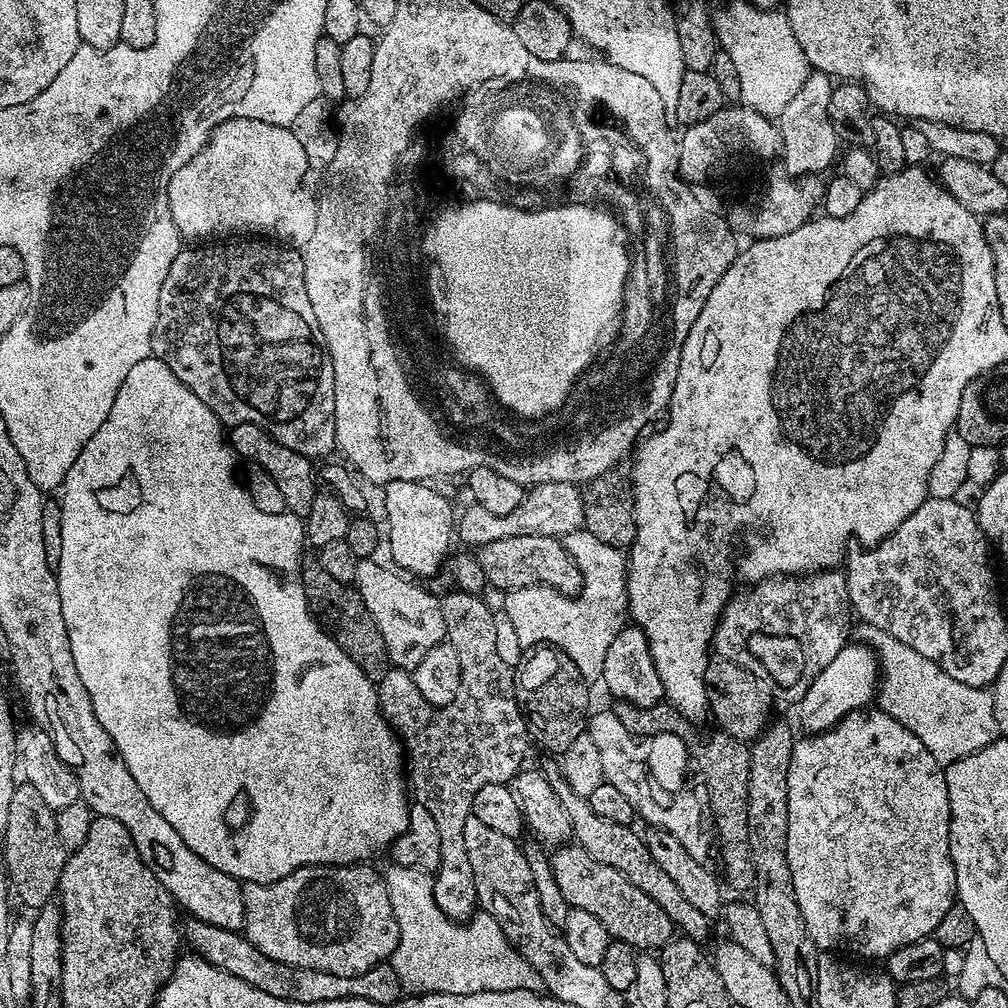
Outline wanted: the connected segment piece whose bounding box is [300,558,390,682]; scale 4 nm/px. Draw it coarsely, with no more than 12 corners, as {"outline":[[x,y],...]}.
{"outline":[[305,559],[300,577],[320,627],[372,681],[386,642],[353,585]]}

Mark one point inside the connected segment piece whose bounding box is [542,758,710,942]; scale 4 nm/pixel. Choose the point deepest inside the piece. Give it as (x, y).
(618, 845)

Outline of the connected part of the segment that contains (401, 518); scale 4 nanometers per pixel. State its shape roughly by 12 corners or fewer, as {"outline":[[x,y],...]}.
{"outline":[[391,480],[386,548],[416,578],[454,544],[452,504],[418,480]]}

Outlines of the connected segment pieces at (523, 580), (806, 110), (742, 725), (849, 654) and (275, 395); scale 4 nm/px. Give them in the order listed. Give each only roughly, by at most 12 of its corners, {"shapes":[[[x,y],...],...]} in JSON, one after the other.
{"shapes":[[[555,536],[479,545],[492,588],[534,584],[573,597],[582,570]],[[809,71],[778,118],[783,171],[822,174],[836,156],[833,77]],[[726,658],[706,666],[710,716],[751,742],[768,727],[774,697]],[[855,642],[798,702],[805,733],[877,695],[876,654]],[[181,247],[152,356],[221,425],[337,451],[303,255]]]}

